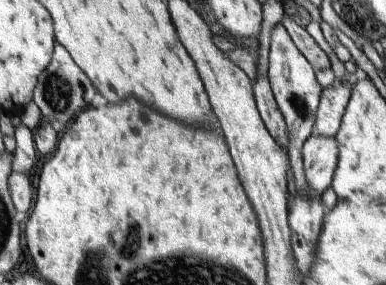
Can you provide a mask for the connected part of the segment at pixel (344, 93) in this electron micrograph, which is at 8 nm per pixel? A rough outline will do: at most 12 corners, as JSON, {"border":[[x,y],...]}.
{"border":[[362,74],[321,91],[315,135],[335,137]]}

